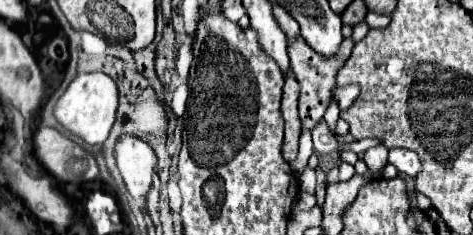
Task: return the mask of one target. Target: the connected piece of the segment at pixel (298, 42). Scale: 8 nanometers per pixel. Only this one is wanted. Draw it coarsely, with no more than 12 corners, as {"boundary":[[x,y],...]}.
{"boundary":[[301,36],[287,44],[301,86],[303,128],[315,128],[331,102],[337,70],[355,42],[323,60]]}

